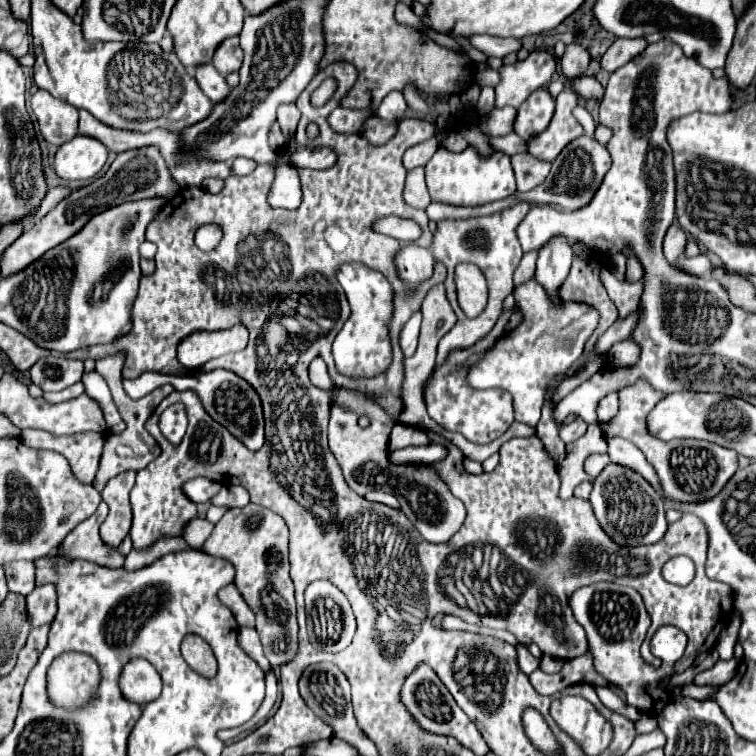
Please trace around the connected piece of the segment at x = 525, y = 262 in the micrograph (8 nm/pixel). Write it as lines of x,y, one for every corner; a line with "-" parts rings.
530,252
530,254
524,254
522,256
522,262
520,266
516,268
514,272
514,286
520,286
524,282
528,282
532,276
534,276
534,268
536,268
536,252

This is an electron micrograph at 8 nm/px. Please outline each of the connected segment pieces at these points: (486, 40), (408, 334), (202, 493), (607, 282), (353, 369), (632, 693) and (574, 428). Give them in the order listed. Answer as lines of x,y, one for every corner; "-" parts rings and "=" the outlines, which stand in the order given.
472,36
470,42
474,48
488,56
504,58
510,52
518,52
522,48
522,40
518,38
490,38
490,36
=
416,312
402,328
400,332
400,348
404,352
404,356
412,356
416,352
416,344
418,344
418,332
420,332
420,320
422,314
=
194,478
194,480
188,480
182,486
182,492
194,504
202,504
202,502
208,502
214,494
218,494
220,488
222,486
218,482
212,482
212,480
206,480
206,478
=
602,268
600,278
602,278
604,288
608,290
610,300
618,308
618,320
628,318
636,310
636,306
638,306
638,296
640,296
644,286
643,278
640,279
640,282
636,282
636,284
618,282
618,280
614,280
614,276
606,268
=
344,262
336,268
336,280
346,292
346,298
352,308
350,320
344,324
342,332
338,332
334,340
334,360
342,374
362,378
376,376
386,370
392,358
390,338
388,338
388,322
392,316
392,288
390,282
376,270
368,268
360,262
=
598,582
576,590
570,598
570,606
578,624
582,624
588,634
590,654
594,656
594,666
598,674
604,676
610,684
622,688
629,705
640,712
660,714
670,700
670,692
660,688
658,682
674,676
674,670
658,670
644,662
644,658
640,656
640,644
650,628
650,616
644,608
642,596
628,586
=
576,416
570,424
566,424
566,426
560,428
560,438
568,444
568,442
578,440
584,432
586,432
586,422
580,416

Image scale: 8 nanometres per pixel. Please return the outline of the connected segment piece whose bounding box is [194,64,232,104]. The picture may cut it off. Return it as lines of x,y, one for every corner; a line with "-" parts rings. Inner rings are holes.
204,64
202,68
196,68
194,78
198,80
198,86
202,88
202,92
214,102
222,102
228,94
230,94
230,86
226,84
226,78
212,66
212,64

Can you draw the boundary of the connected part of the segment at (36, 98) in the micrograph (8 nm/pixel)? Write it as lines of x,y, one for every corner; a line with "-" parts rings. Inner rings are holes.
38,90
32,96
32,110
46,142
62,146
78,134
78,110
54,98
50,92

